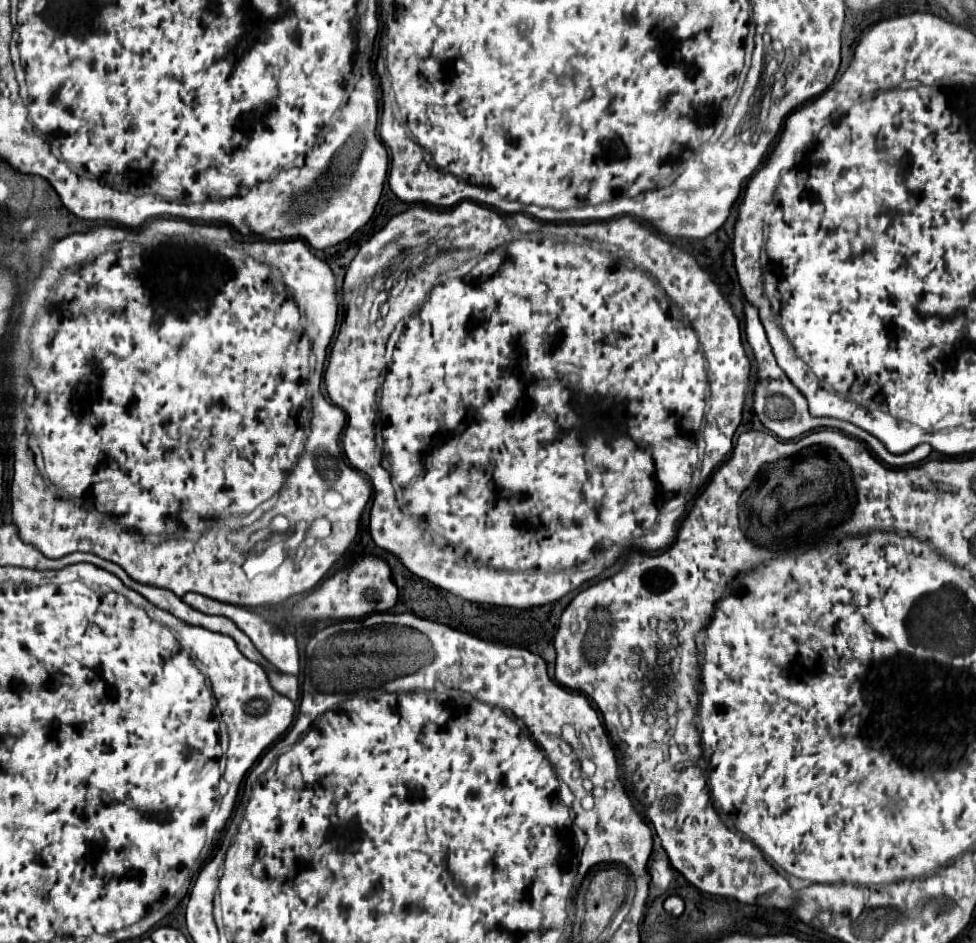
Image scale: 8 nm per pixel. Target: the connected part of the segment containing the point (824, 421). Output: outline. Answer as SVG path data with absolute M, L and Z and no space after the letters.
M744 301L744 313L746 313L746 339L754 351L754 357L758 361L758 383L756 383L756 391L754 391L754 411L758 415L758 419L762 421L762 425L772 431L776 437L784 439L784 441L792 441L792 439L798 439L814 429L820 429L820 427L828 427L828 429L838 429L854 439L860 439L864 441L870 451L884 463L892 465L892 467L906 467L906 465L914 465L914 463L920 463L924 461L932 447L930 445L918 445L914 447L910 453L902 453L902 455L892 455L890 451L886 451L886 447L876 439L872 437L870 433L866 433L864 429L848 423L848 421L840 421L840 419L830 419L830 417L812 417L808 413L808 403L806 399L802 397L802 393L798 393L798 389L794 389L794 385L790 385L790 379L782 373L782 369L778 367L778 363L774 361L774 355L772 355L772 349L770 349L770 343L766 339L766 333L764 333L764 327L758 319L758 311L756 307L752 307L750 303Z

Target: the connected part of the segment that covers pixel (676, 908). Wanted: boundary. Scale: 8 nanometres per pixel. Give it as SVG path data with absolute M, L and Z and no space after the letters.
M668 897L666 901L664 901L664 909L670 913L670 915L682 915L682 911L684 911L684 901L680 899L680 897Z

